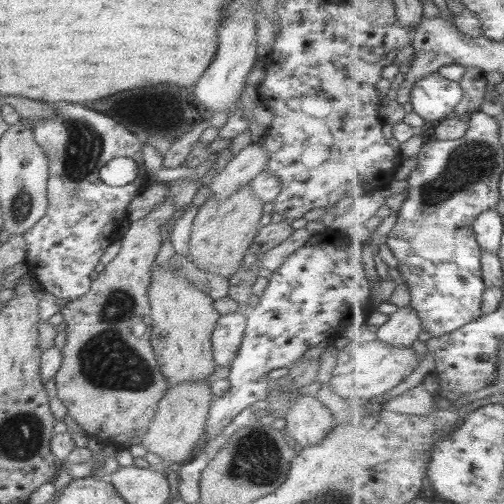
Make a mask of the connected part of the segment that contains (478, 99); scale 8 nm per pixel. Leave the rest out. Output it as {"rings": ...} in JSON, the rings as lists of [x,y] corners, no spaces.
{"rings":[[[475,66],[465,67],[465,73],[461,78],[461,85],[464,89],[464,97],[461,104],[457,106],[455,115],[465,114],[465,112],[476,112],[482,108],[487,87],[487,78],[484,78],[484,71]]]}

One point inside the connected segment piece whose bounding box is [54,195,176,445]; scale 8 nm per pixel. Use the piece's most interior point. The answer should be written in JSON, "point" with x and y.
{"point":[107,380]}

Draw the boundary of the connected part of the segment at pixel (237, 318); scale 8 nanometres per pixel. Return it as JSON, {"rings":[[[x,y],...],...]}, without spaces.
{"rings":[[[246,309],[225,316],[210,337],[212,359],[217,366],[229,366],[237,354],[246,326]]]}

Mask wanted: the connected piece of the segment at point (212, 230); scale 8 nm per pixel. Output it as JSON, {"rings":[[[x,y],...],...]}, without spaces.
{"rings":[[[249,184],[225,200],[207,200],[199,206],[191,224],[187,255],[195,268],[229,278],[241,266],[251,242],[254,242],[263,209],[263,202],[253,196]]]}

